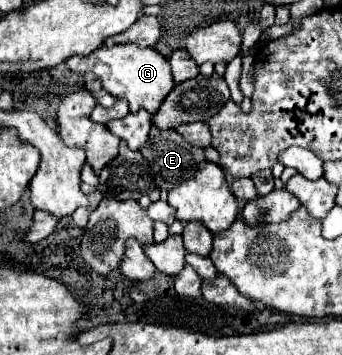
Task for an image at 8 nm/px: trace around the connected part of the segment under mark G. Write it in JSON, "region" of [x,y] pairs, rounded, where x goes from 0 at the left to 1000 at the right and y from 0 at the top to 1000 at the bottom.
{"region":[[[392,124],[322,130],[322,135],[298,130],[298,135],[275,141],[263,158],[246,158],[246,163],[216,158],[216,163],[193,169],[193,180],[222,208],[251,208],[251,203],[281,208],[281,220],[298,225],[298,248],[316,265],[327,265],[333,276],[374,282],[380,315],[404,315],[409,304],[421,304],[439,321],[450,321],[462,310],[468,287],[485,276],[485,265],[509,242],[491,169],[450,135],[409,135]]]}

